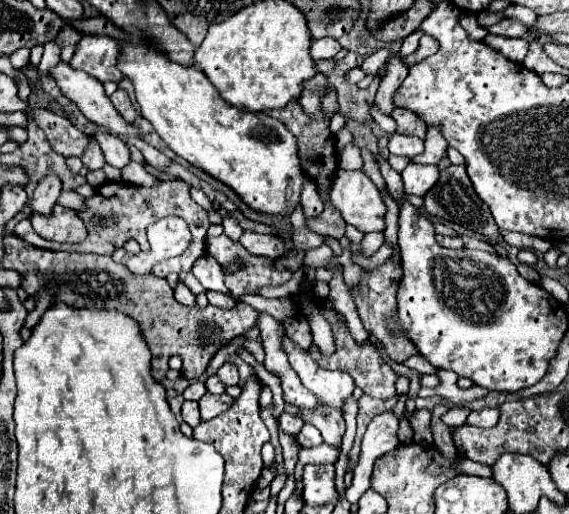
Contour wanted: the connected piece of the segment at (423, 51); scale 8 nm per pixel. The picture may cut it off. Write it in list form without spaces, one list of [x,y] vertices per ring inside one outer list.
[[[424,34],[424,36],[420,38],[420,44],[418,44],[416,52],[414,52],[414,54],[410,54],[410,56],[406,56],[406,58],[404,58],[404,64],[410,68],[410,66],[414,66],[414,64],[422,62],[424,58],[428,58],[428,56],[436,54],[436,50],[438,50],[438,42],[436,42],[436,40],[432,40],[428,34]]]

